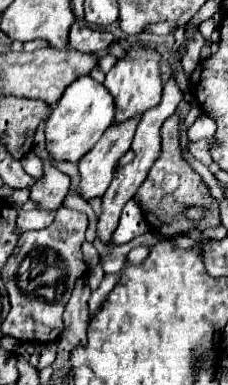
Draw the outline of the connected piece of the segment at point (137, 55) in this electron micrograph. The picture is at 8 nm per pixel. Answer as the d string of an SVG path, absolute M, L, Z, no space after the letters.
M134 46L126 58L118 60L118 64L106 74L106 90L112 94L114 104L116 104L116 116L112 124L120 124L126 120L132 120L140 114L144 114L148 108L158 106L158 100L162 96L162 80L160 80L160 54L156 50L144 48L144 46Z

